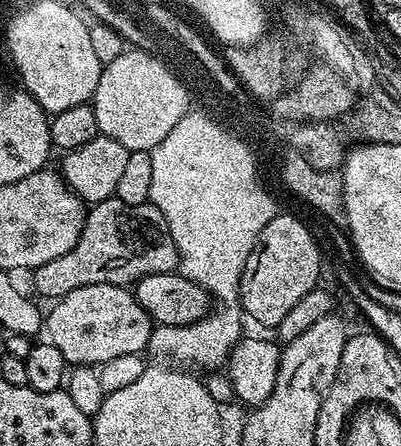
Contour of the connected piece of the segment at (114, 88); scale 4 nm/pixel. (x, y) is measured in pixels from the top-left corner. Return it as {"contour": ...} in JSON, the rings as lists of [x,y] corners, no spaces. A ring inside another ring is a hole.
{"contour":[[[124,49],[117,61],[105,64],[97,81],[93,106],[99,130],[113,141],[125,145],[130,152],[152,151],[161,141],[165,141],[165,137],[169,137],[169,129],[173,129],[173,125],[177,125],[177,121],[189,113],[186,85],[153,55],[150,50]]]}

